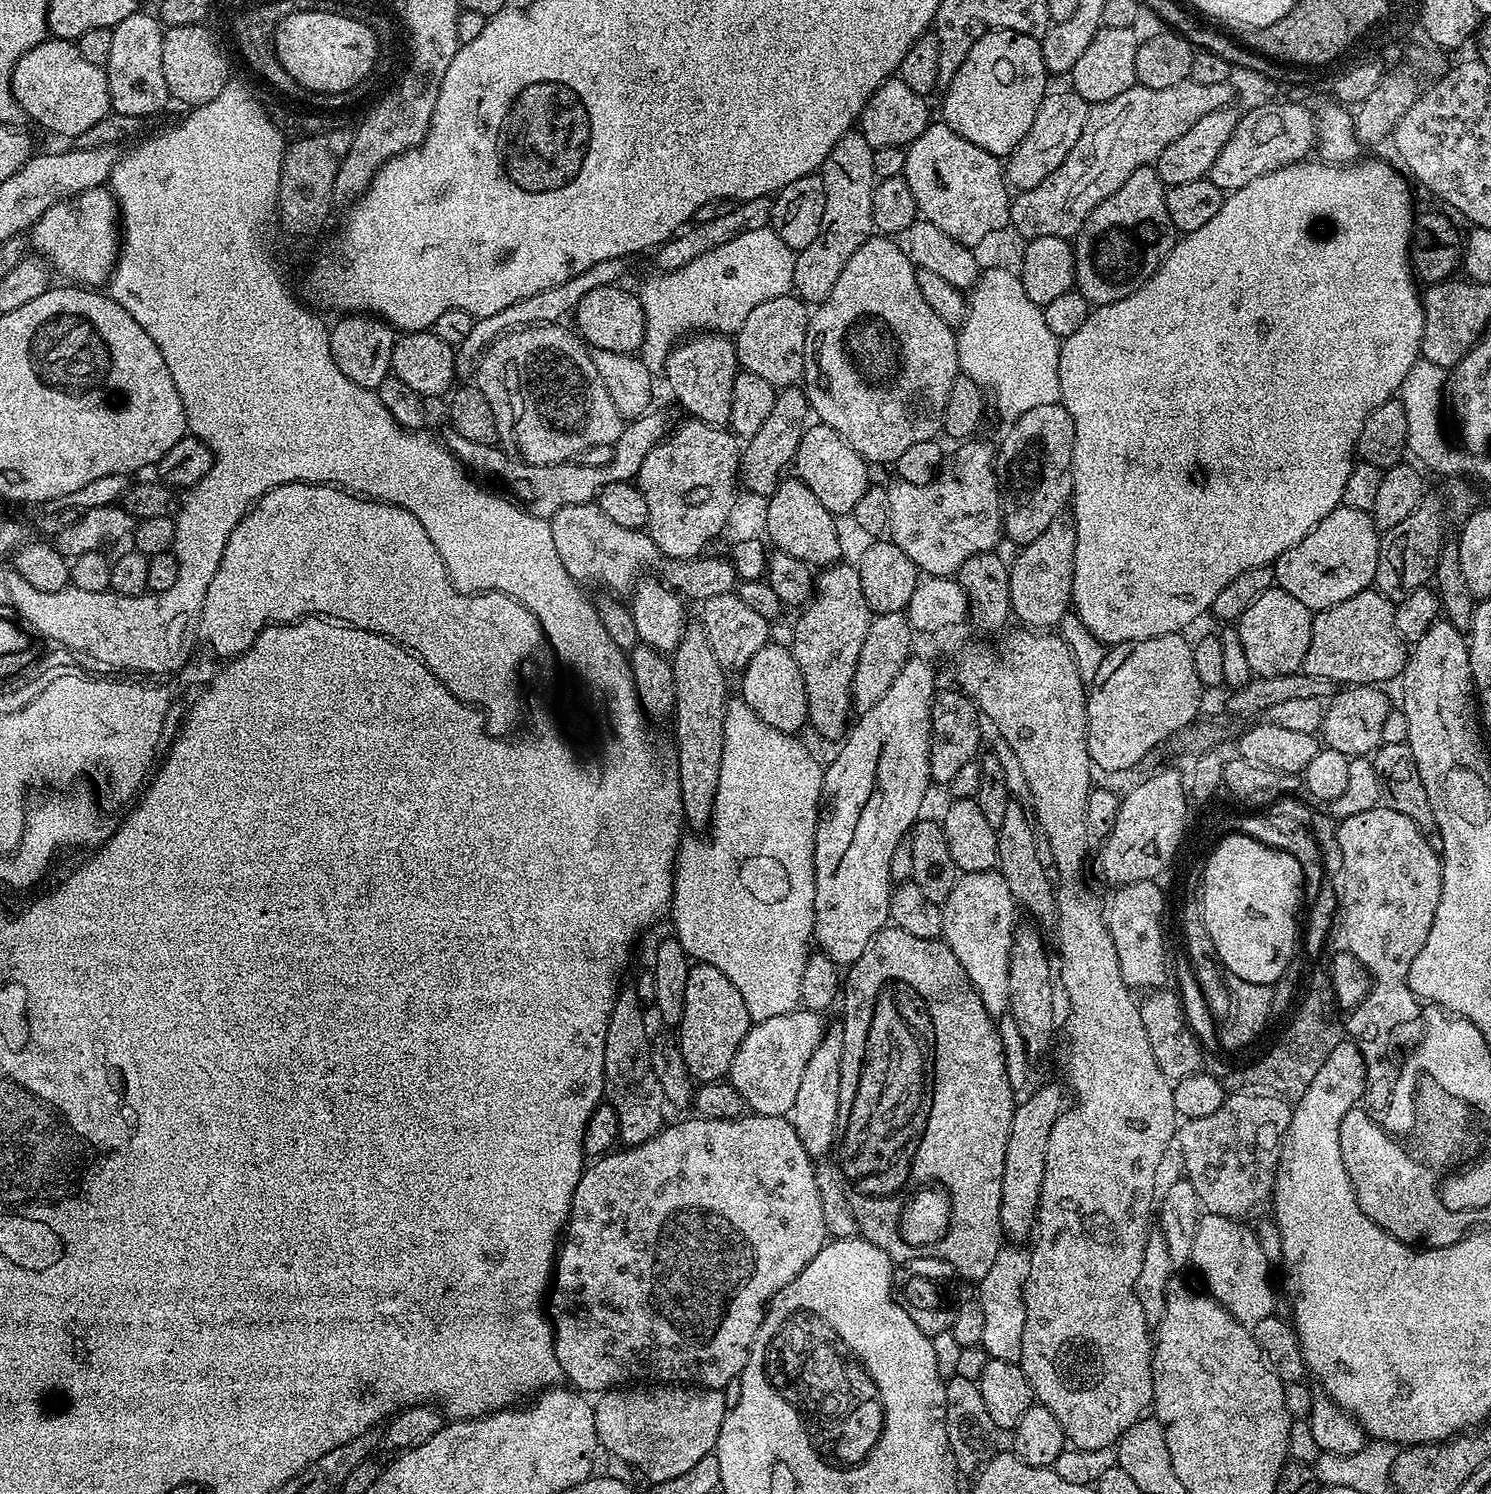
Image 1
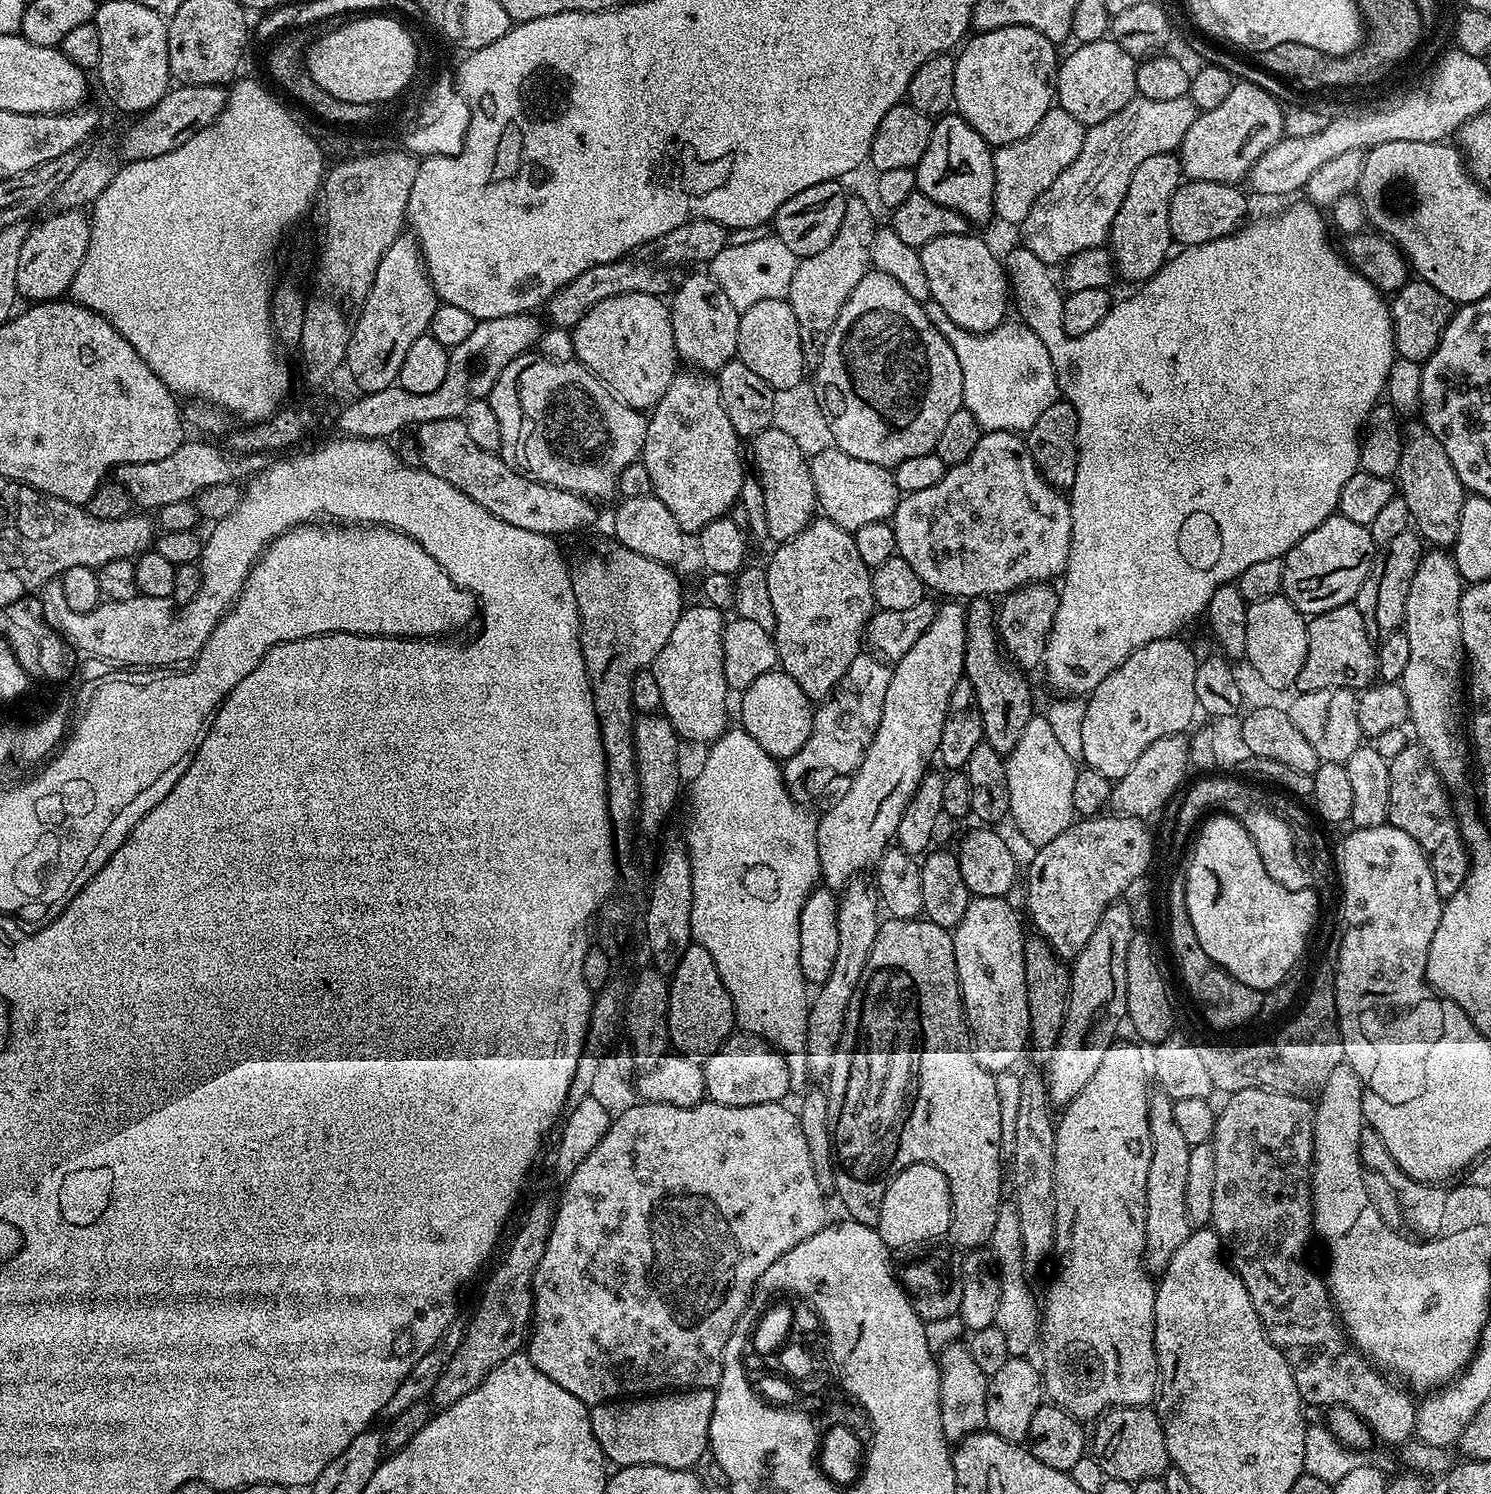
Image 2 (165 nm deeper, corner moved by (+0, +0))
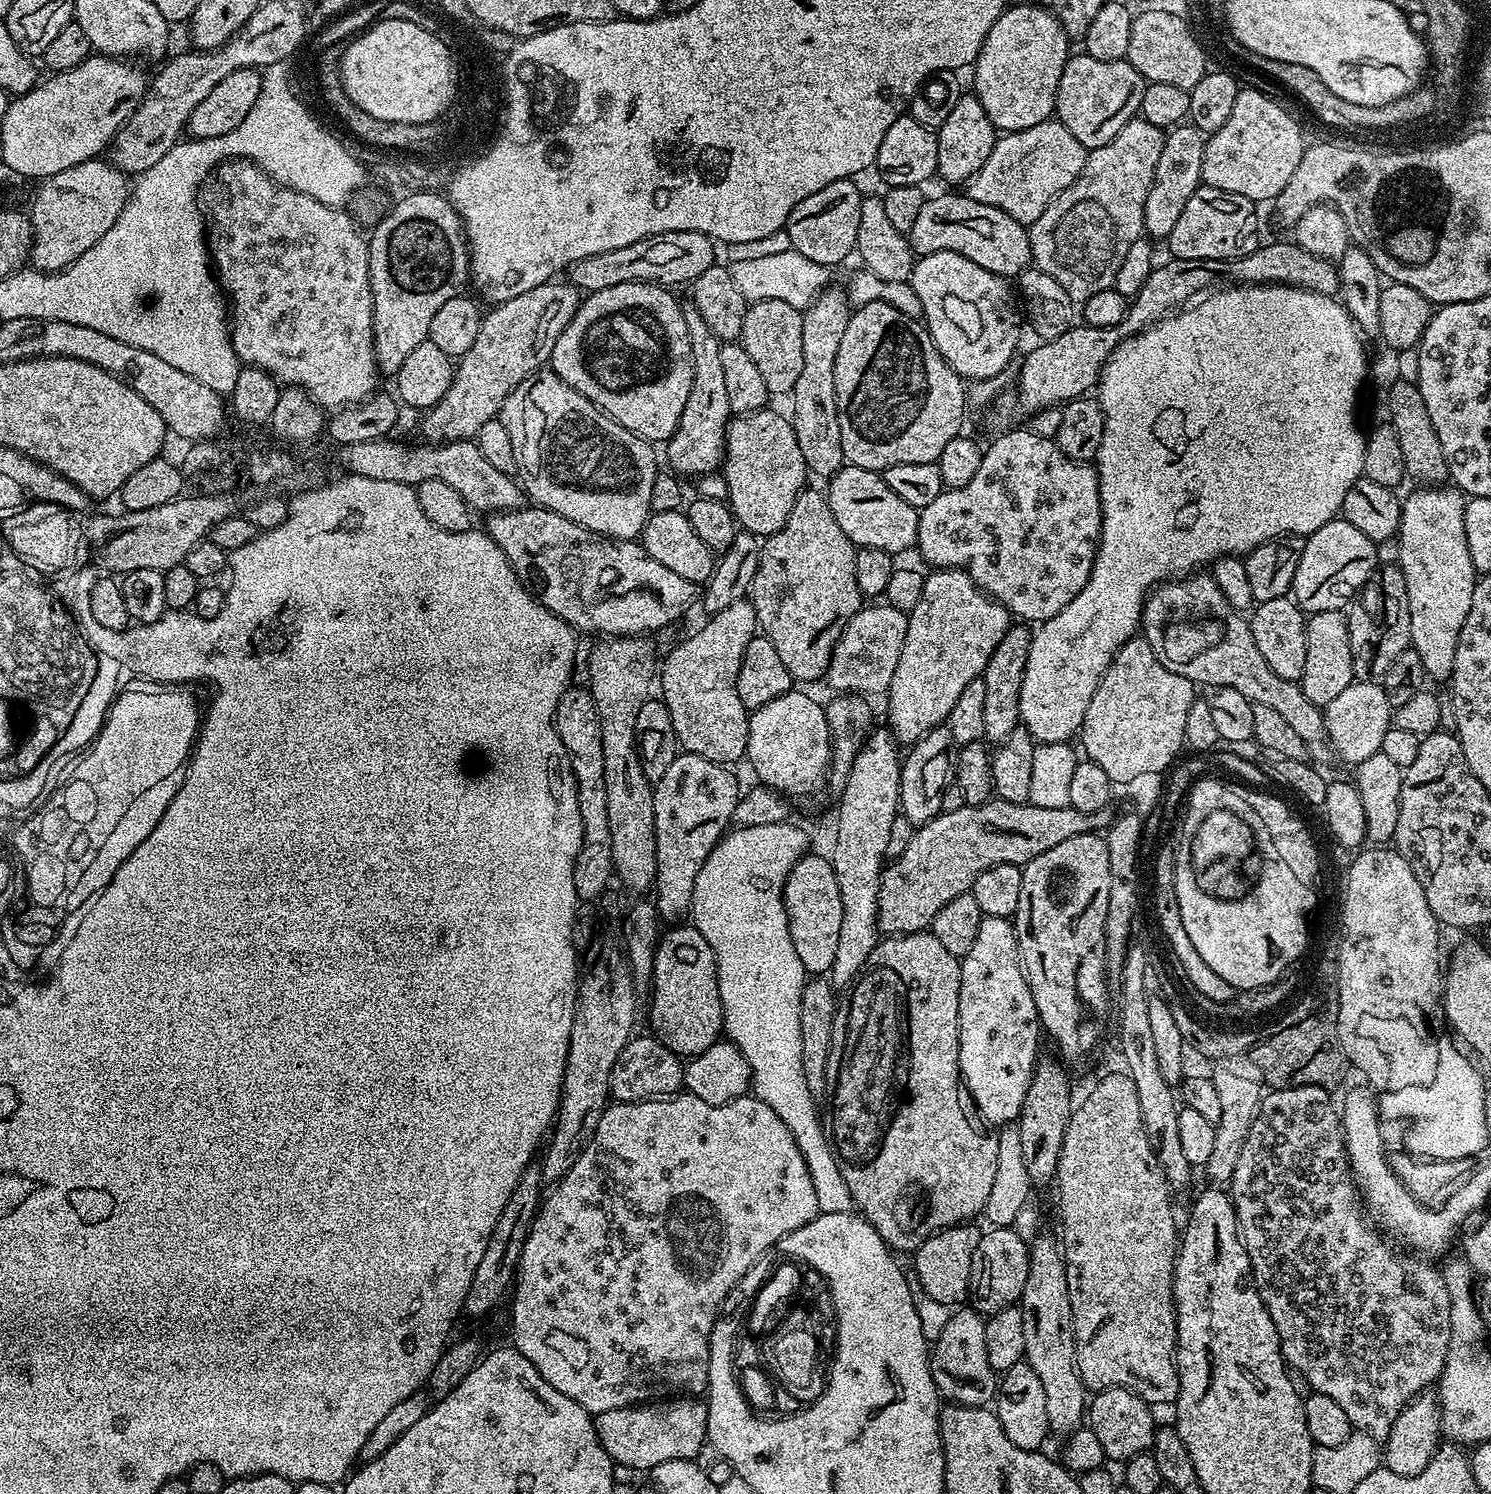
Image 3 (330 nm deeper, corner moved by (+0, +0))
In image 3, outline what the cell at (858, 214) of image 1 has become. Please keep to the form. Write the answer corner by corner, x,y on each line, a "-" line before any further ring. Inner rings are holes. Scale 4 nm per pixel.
829,286
817,294
816,299
803,309
802,318
802,370
798,382
794,382
790,393
792,429
802,449
802,458
813,477
830,478
844,467
842,434
838,430
838,406
834,390
834,362
838,358
838,345
850,315
848,293
843,287

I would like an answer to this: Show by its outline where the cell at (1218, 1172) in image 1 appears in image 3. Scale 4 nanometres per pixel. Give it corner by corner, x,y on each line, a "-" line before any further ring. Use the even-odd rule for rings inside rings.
1298,1086
1297,1088
1278,1088
1269,1091
1267,1095
1260,1101
1260,1109
1256,1112
1256,1120
1250,1126
1250,1134
1246,1138
1246,1142
1242,1146
1242,1154
1238,1154
1238,1166
1234,1166
1234,1174
1230,1181
1230,1195
1232,1198
1232,1205
1236,1211
1236,1224
1240,1227
1240,1241
1244,1244
1246,1254
1252,1263
1252,1283
1256,1289
1256,1293
1262,1298
1262,1302
1266,1306
1266,1310
1270,1314
1270,1318
1274,1322
1274,1326
1280,1335
1280,1349
1284,1355
1284,1359
1289,1369
1300,1371
1299,1379
1309,1384
1311,1391
1318,1395
1326,1395
1329,1398
1334,1398
1338,1405
1346,1410
1346,1414
1352,1423
1353,1429
1358,1432
1365,1432
1370,1438
1374,1438
1377,1442
1384,1442
1388,1439
1391,1432
1391,1427
1394,1426
1395,1420
1413,1399
1423,1393
1425,1390
1431,1389
1433,1385
1440,1379
1440,1375
1444,1373
1444,1363
1448,1357
1448,1347
1450,1346
1450,1294
1448,1287
1444,1281
1443,1271
1438,1267
1435,1268
1432,1264
1427,1264
1424,1260
1416,1260
1412,1264
1412,1277
1408,1277
1408,1264
1400,1256
1395,1256
1394,1253
1388,1249
1388,1244
1371,1228
1370,1225
1364,1221
1366,1217
1365,1209
1362,1207
1361,1197
1358,1195
1358,1189
1354,1183
1351,1168
1348,1167
1348,1152
1344,1148
1344,1129
1340,1127
1340,1114
1337,1105
1332,1105
1333,1093
1326,1088
1319,1088
1318,1086

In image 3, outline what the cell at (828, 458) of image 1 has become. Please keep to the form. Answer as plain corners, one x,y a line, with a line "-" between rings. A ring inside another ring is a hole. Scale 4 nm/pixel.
845,463
827,484
830,514
834,514
838,526
842,526
842,534
846,534
846,538
850,538
857,548
874,548
893,554
916,548
919,511
910,506
910,502
902,502
902,498
894,494
894,490
886,486
881,473

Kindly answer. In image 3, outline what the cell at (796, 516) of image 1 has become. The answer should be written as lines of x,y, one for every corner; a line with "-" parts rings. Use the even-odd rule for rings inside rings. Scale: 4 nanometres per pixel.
766,407
749,416
729,419
728,434
724,437
722,473
728,487
726,503
736,515
737,525
761,538
773,536
786,526
798,494
806,487
804,479
810,476
791,419
785,413
783,416
772,411

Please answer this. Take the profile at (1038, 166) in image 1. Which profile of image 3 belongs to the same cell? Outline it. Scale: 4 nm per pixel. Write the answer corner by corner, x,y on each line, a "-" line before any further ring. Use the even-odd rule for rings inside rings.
1049,118
1038,122
1038,126
1001,135
994,150
990,150
990,158
982,166
982,170
978,170
978,174
968,181
966,194
972,200
1010,214
1010,218
1027,226
1041,216
1042,210
1046,210
1046,206
1053,198
1062,194
1066,186
1070,186
1079,178
1088,154
1089,149
1084,148
1082,142
1078,142
1078,138
1074,138
1074,134
1070,134
1070,130
1066,130
1066,126
1062,126
1060,120

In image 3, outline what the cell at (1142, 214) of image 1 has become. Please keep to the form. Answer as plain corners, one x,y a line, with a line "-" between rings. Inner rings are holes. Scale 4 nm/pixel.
1184,122
1173,127
1164,137
1162,154
1158,158
1156,177
1150,186
1150,194
1144,207
1144,231
1149,237
1167,238
1170,230
1178,223
1186,202
1190,202
1190,194
1201,187
1202,158
1204,157
1205,133

